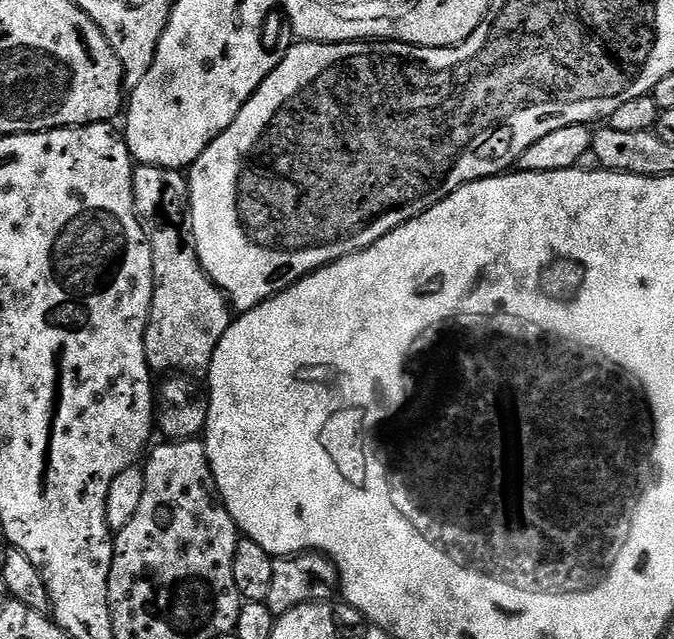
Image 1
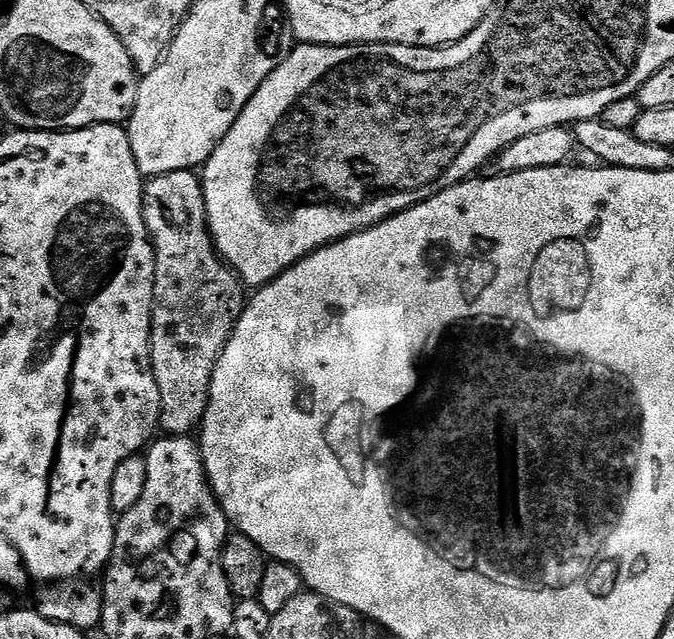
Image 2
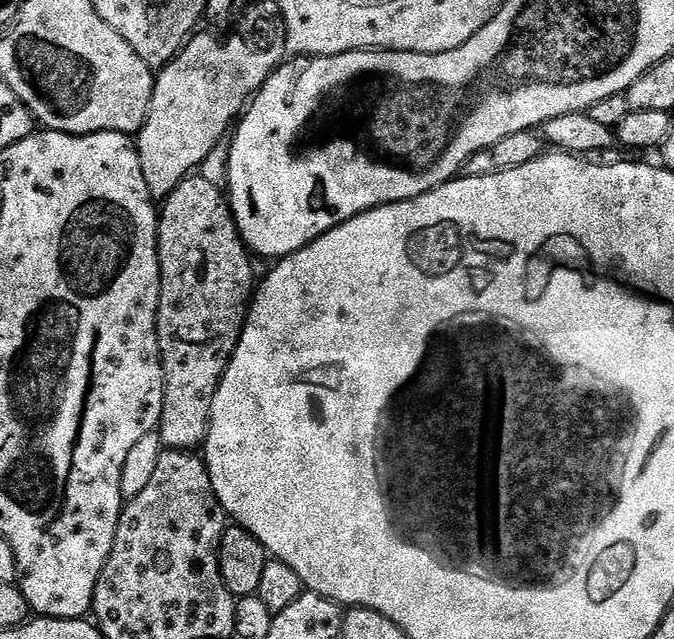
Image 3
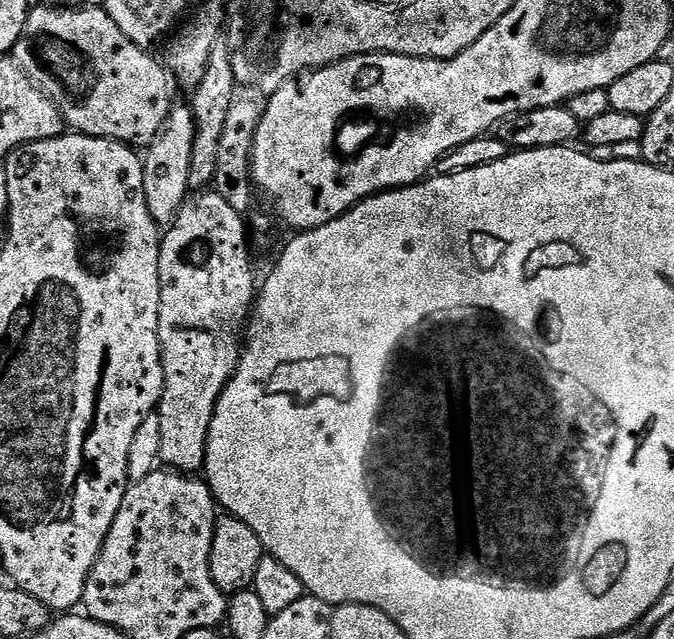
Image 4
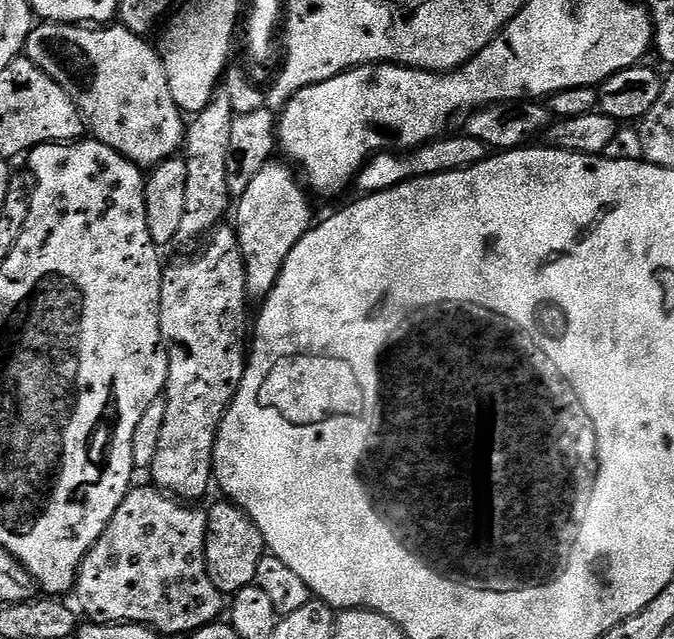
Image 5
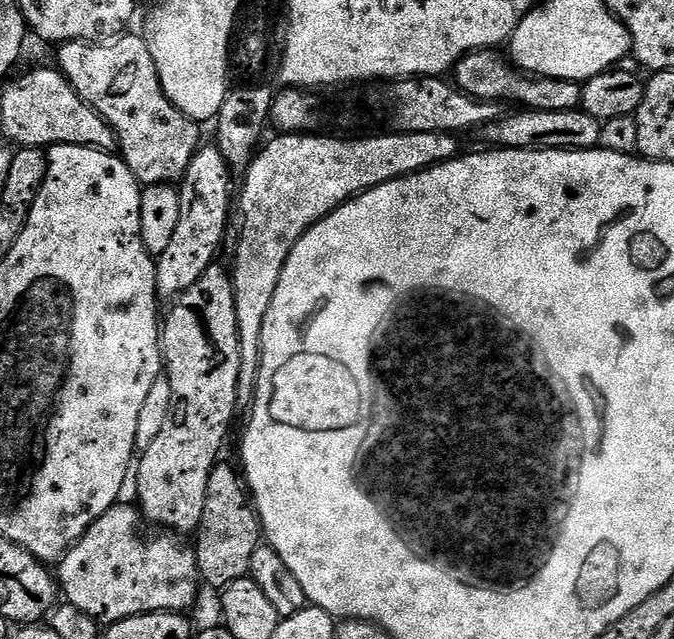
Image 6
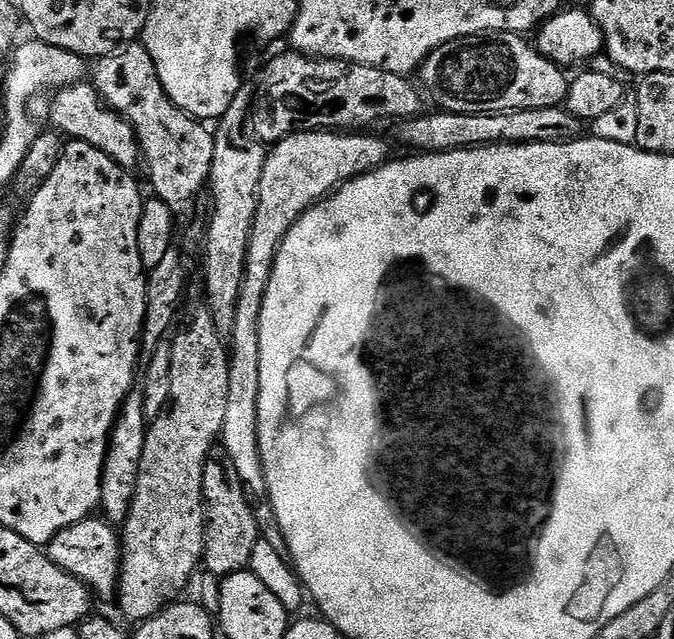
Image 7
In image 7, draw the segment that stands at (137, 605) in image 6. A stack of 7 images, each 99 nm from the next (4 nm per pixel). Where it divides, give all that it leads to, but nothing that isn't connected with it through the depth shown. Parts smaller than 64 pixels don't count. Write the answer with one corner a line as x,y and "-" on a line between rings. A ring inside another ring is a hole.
89,518
74,526
66,526
66,530
54,534
52,541
46,545
46,555
50,562
54,562
54,566
81,580
99,599
101,596
104,600
117,595
121,551
121,533
103,518

